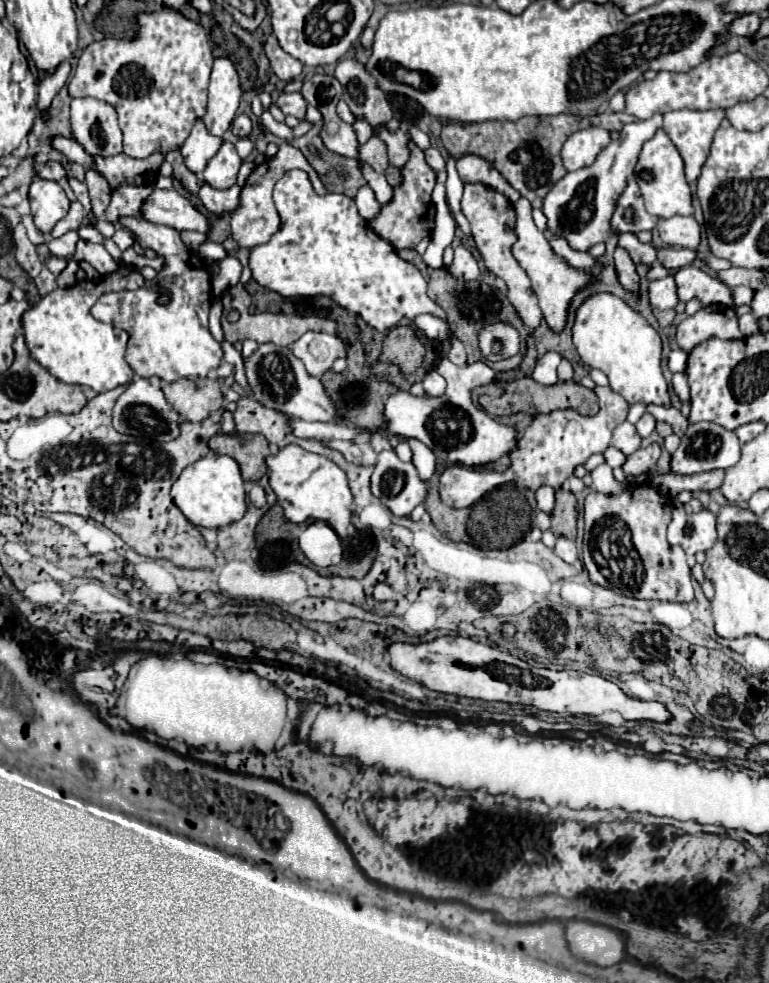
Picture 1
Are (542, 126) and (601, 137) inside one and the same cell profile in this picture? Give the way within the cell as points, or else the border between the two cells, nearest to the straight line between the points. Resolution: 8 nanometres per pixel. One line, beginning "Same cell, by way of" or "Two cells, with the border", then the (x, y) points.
Two cells, with the border (567, 171), (562, 163), (560, 153), (562, 145), (572, 133), (588, 129), (588, 127), (603, 127), (610, 132)

